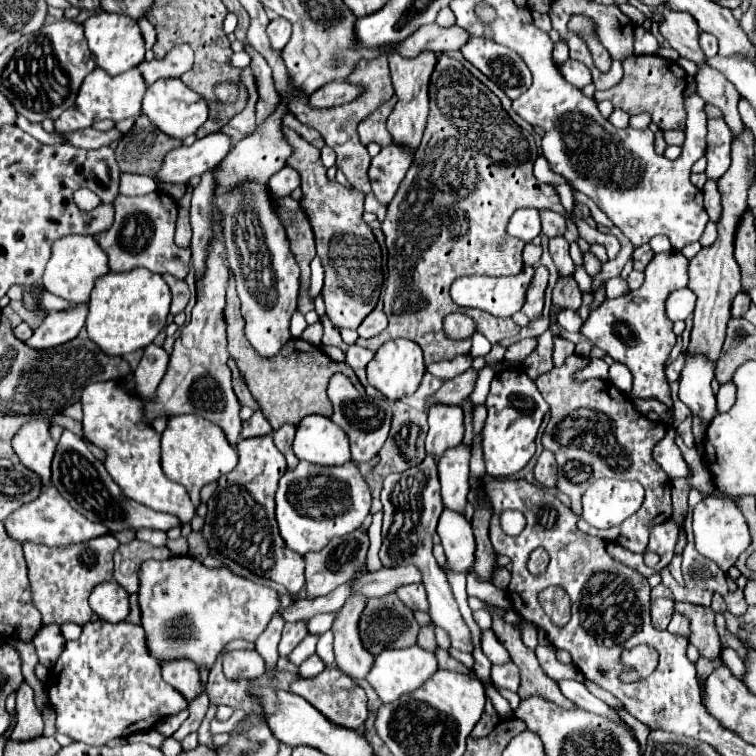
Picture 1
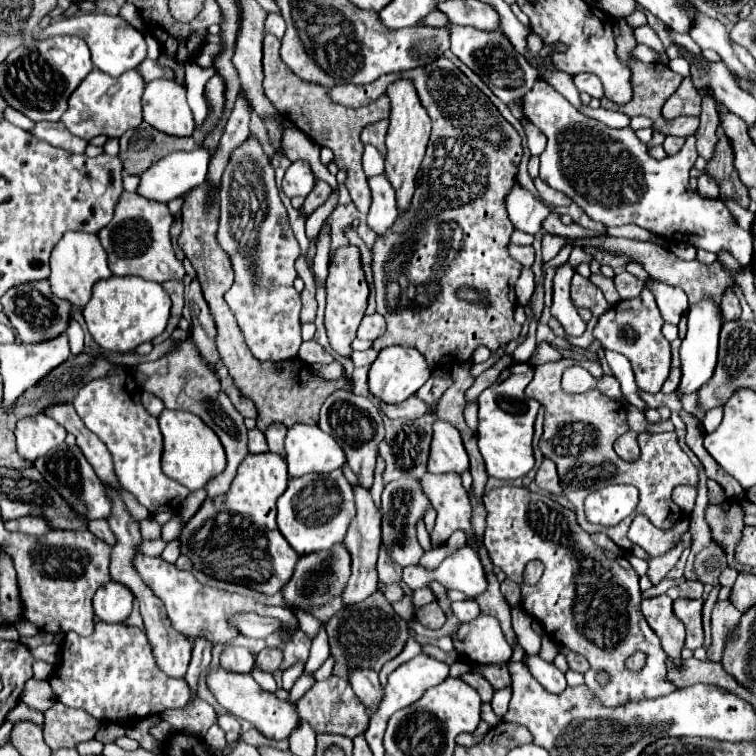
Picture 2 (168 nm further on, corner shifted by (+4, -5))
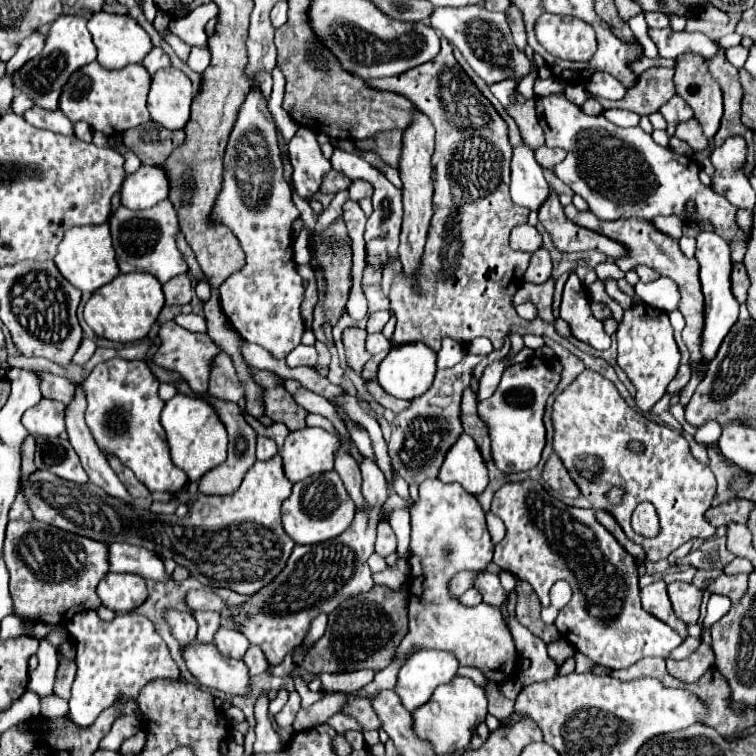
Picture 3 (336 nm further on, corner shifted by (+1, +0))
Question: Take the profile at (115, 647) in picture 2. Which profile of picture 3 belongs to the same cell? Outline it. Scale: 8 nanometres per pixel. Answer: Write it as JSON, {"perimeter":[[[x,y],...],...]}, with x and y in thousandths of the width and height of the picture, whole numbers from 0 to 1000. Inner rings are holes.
{"perimeter":[[[104,810],[89,825],[89,833],[102,860],[102,892],[91,923],[91,947],[102,960],[120,960],[155,926],[181,923],[189,907],[205,897],[239,897],[221,852],[205,836],[202,825],[181,810],[152,815],[149,823],[136,823],[128,810]]]}

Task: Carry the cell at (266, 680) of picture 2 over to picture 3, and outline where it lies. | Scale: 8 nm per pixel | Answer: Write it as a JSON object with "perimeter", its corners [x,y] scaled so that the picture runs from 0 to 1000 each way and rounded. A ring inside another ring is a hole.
{"perimeter":[[[343,918],[340,929],[337,929],[337,995],[372,995],[374,992],[374,981],[372,976],[364,971],[361,960],[358,960],[358,950],[356,950],[356,923],[353,918]]]}

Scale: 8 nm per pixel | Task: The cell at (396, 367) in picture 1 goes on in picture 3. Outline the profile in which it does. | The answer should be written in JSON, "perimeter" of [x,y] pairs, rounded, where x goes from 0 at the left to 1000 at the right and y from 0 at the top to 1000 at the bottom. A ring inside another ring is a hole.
{"perimeter":[[[528,455],[515,463],[499,489],[499,505],[522,526],[557,524],[575,497],[575,466],[557,455]]]}

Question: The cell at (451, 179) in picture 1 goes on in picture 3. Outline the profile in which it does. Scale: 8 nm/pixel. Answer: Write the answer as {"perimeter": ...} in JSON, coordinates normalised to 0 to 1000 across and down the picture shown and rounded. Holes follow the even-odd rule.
{"perimeter":[[[586,50],[583,53],[583,69],[565,85],[557,85],[546,93],[538,93],[536,98],[528,98],[528,101],[515,101],[515,103],[501,103],[501,106],[483,106],[483,111],[491,116],[491,119],[507,119],[507,122],[522,122],[522,124],[530,124],[536,130],[541,130],[554,146],[560,146],[560,151],[567,153],[567,159],[573,161],[573,167],[578,169],[578,177],[575,177],[575,204],[573,204],[573,241],[575,241],[575,257],[573,257],[573,288],[570,288],[570,296],[567,296],[567,310],[565,310],[565,323],[562,323],[562,333],[557,339],[557,352],[552,357],[552,370],[549,368],[541,368],[533,357],[525,360],[520,365],[520,376],[517,376],[517,386],[515,386],[515,410],[517,415],[522,418],[525,429],[522,429],[522,439],[517,444],[517,450],[522,455],[538,455],[538,452],[560,452],[565,455],[570,463],[581,466],[583,463],[583,452],[586,447],[599,447],[604,452],[610,452],[612,458],[618,458],[626,447],[634,447],[634,444],[642,444],[649,450],[652,460],[660,463],[668,452],[668,444],[673,442],[673,437],[689,431],[700,431],[697,423],[687,421],[681,407],[679,407],[679,389],[684,386],[684,381],[692,376],[692,360],[697,357],[697,349],[700,349],[700,341],[702,336],[700,333],[681,333],[673,328],[673,307],[676,302],[687,299],[687,296],[694,296],[697,294],[697,286],[700,286],[700,278],[684,272],[676,267],[673,262],[673,217],[676,217],[676,204],[679,204],[679,193],[673,188],[673,169],[668,164],[668,159],[657,151],[657,146],[652,143],[652,138],[631,119],[631,114],[626,111],[626,106],[615,98],[615,93],[607,87],[607,82],[602,79],[599,74],[599,66],[597,66],[597,58]]]}

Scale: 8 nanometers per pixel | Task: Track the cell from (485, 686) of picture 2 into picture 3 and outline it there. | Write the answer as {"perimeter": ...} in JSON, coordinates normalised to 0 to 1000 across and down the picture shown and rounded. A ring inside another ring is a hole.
{"perimeter":[[[644,899],[644,907],[642,907],[642,921],[647,926],[647,944],[657,947],[660,952],[668,952],[679,944],[679,926],[671,926],[663,913],[660,913],[660,905],[652,902],[652,899]]]}

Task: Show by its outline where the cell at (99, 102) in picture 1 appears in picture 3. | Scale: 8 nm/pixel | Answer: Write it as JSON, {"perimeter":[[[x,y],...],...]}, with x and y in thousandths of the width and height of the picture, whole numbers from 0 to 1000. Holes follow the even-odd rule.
{"perimeter":[[[120,82],[91,103],[81,122],[78,143],[94,161],[115,161],[123,172],[131,172],[139,180],[163,177],[165,172],[200,159],[194,148],[197,108],[200,101],[189,85],[171,85],[160,93],[139,93],[131,82]]]}

